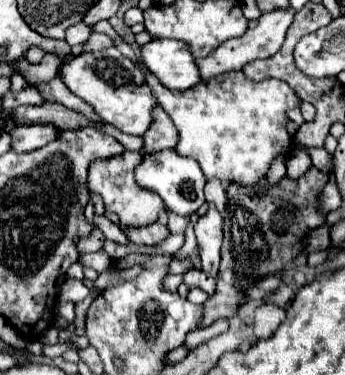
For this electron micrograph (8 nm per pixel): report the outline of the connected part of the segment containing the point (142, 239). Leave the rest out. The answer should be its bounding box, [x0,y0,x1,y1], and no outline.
[122,223,170,247]

